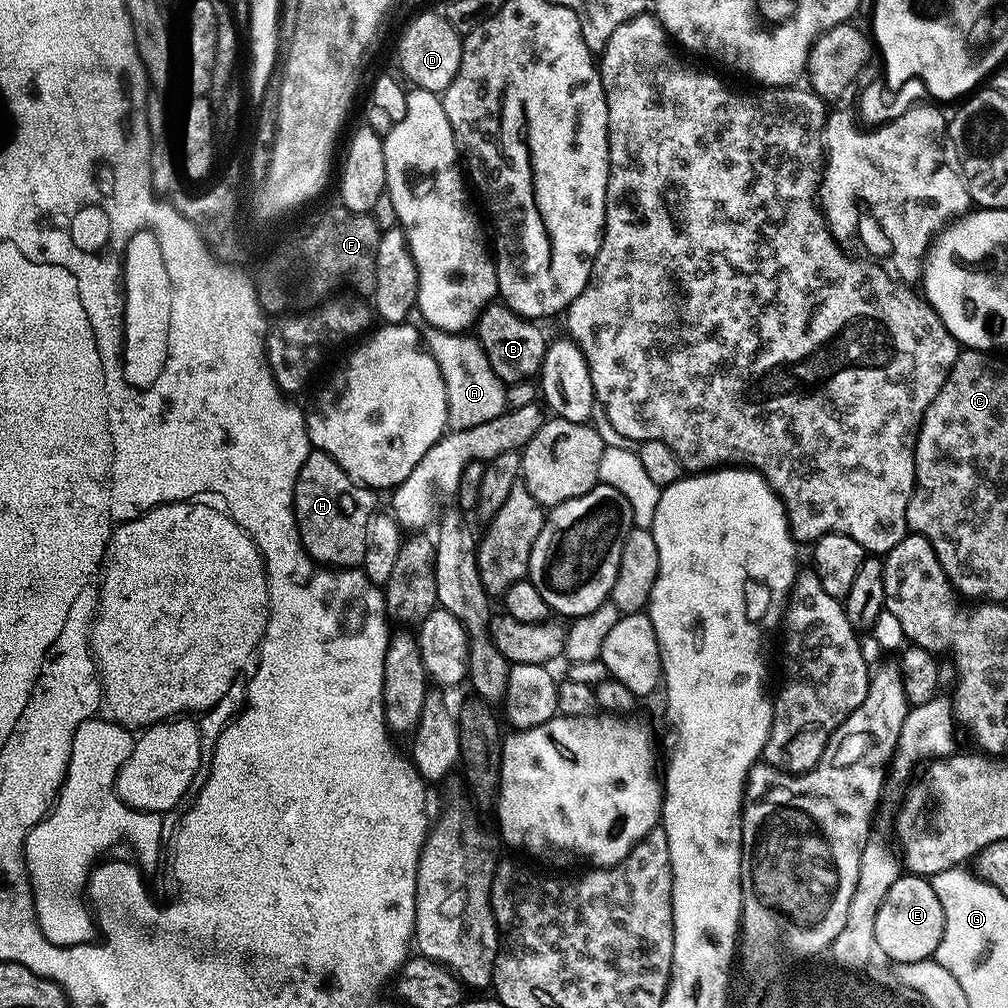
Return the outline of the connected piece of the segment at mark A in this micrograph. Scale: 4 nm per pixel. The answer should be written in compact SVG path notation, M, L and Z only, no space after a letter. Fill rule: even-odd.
M423 318L415 321L420 339L429 354L438 362L444 375L448 391L448 428L469 428L482 426L482 422L490 422L490 418L498 418L509 407L505 383L494 374L490 366L490 358L482 350L480 341L472 334L444 332L435 328Z

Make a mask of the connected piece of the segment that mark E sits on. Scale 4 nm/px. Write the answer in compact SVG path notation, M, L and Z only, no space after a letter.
M901 874L889 887L878 907L873 937L878 940L878 945L893 965L903 966L929 959L936 951L943 929L942 902L938 902L938 894L934 894L931 879Z

